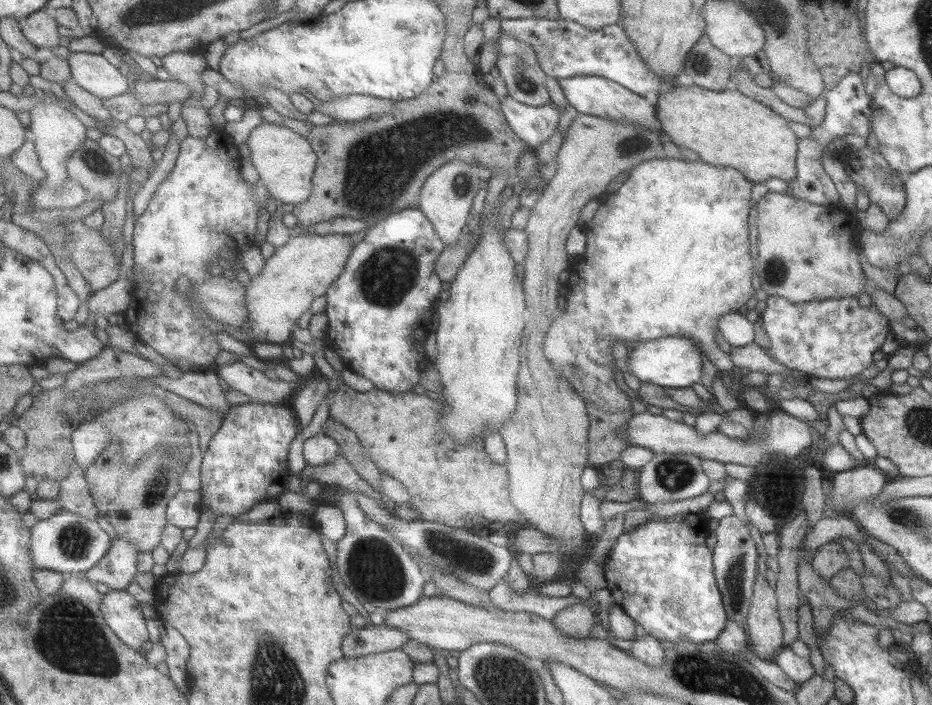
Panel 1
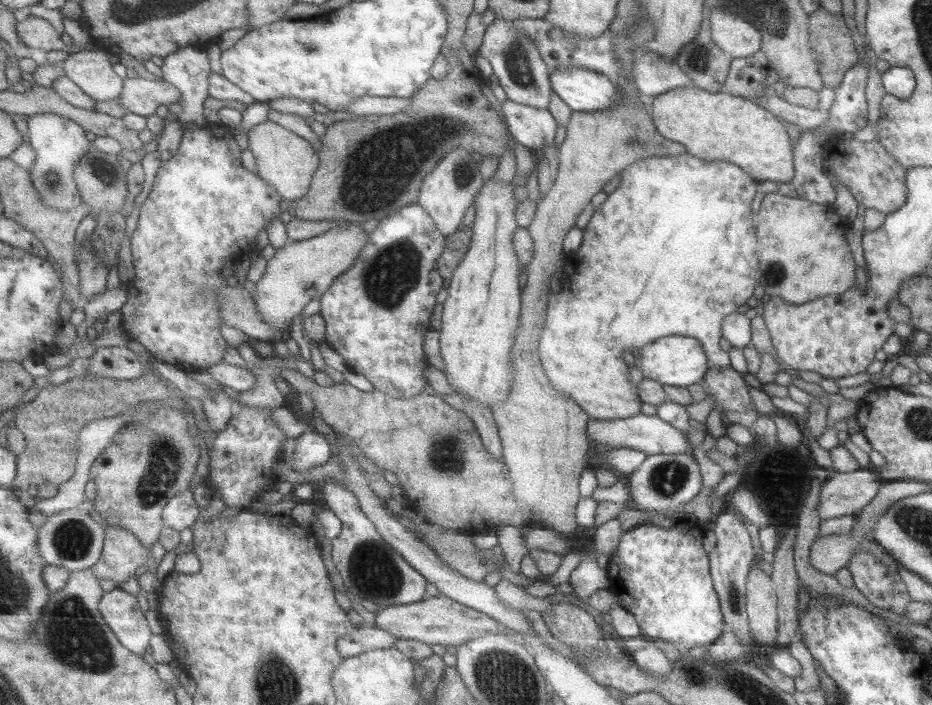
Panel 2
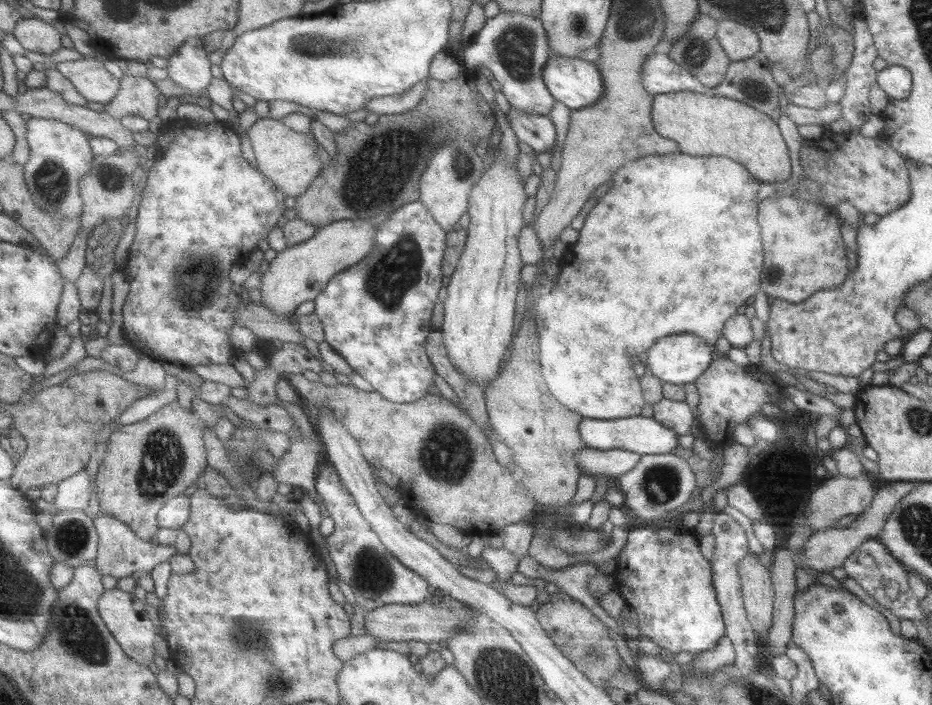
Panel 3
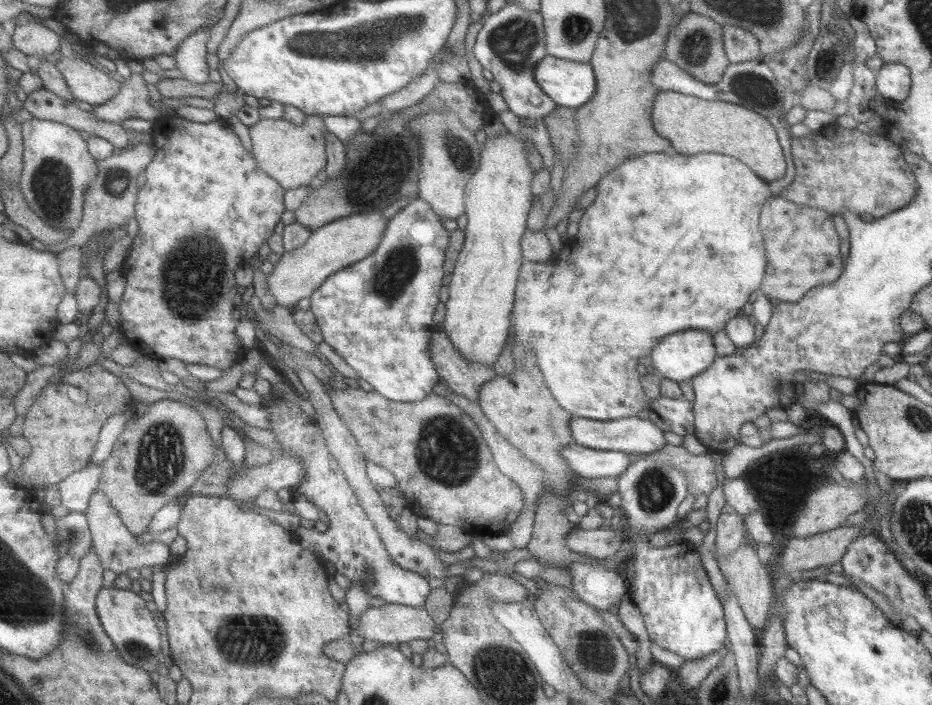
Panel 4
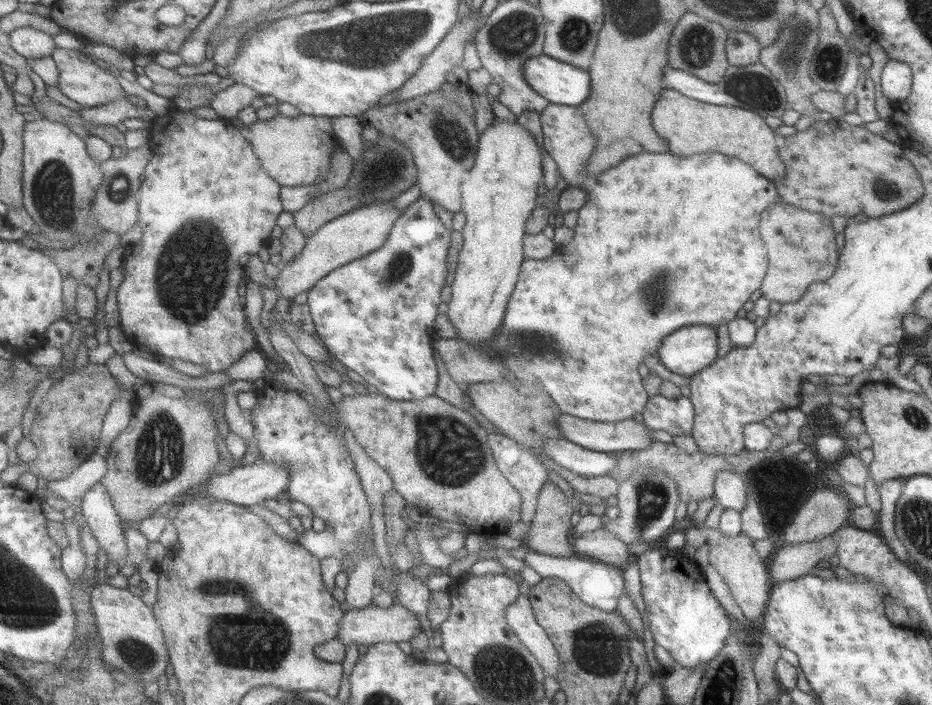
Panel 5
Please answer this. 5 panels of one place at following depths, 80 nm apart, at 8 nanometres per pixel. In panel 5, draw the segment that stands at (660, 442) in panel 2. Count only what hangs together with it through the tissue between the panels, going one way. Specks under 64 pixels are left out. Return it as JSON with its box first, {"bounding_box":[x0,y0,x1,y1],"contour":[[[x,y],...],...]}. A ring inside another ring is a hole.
{"bounding_box":[554,413,653,452],"contour":[[[559,413],[554,424],[561,438],[595,452],[639,450],[653,444],[650,428],[632,418],[619,422],[591,422]]]}

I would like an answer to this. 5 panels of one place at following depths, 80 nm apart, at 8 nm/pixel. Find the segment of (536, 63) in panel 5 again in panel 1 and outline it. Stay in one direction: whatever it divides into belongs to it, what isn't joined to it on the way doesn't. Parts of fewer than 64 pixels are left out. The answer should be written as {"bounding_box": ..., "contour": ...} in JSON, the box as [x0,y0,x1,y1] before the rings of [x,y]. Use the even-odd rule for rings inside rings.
{"bounding_box":[556,75,663,136],"contour":[[[575,75],[569,78],[556,79],[557,84],[563,91],[566,101],[575,108],[576,112],[581,115],[593,115],[611,120],[625,121],[626,123],[635,123],[658,135],[663,136],[660,132],[659,121],[654,115],[654,106],[651,105],[643,96],[639,96],[624,86],[597,75]]]}

